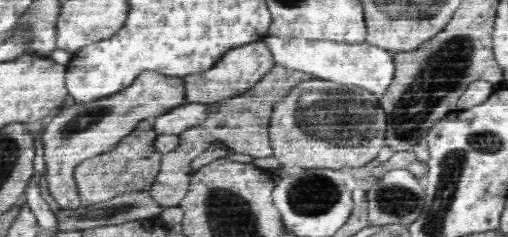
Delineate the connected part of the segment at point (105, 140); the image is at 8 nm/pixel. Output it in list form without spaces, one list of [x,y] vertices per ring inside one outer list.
[[[146,72],[123,90],[101,100],[65,108],[46,125],[42,137],[45,163],[43,179],[49,197],[59,203],[62,209],[77,209],[82,205],[76,171],[83,161],[111,149],[131,133],[140,121],[168,113],[188,101],[187,82],[179,76]]]

